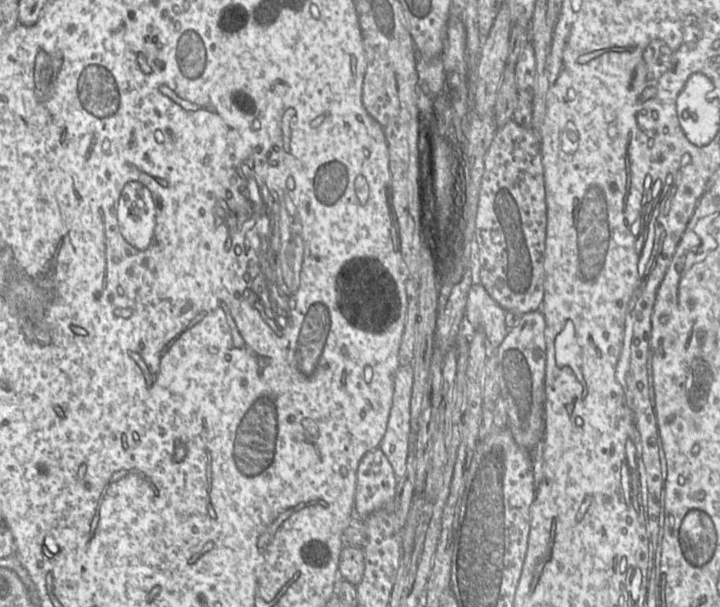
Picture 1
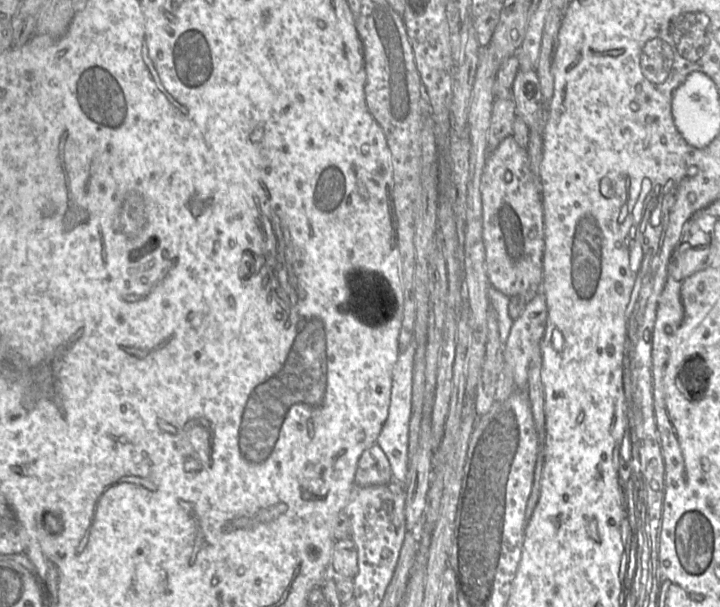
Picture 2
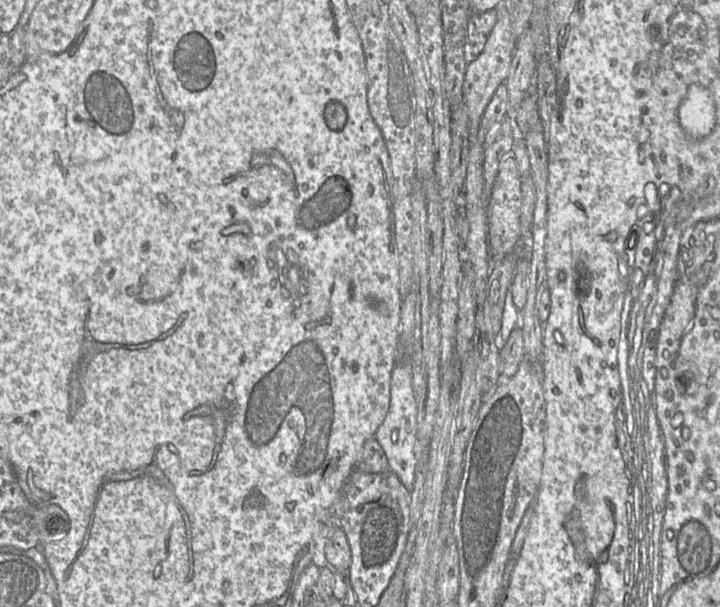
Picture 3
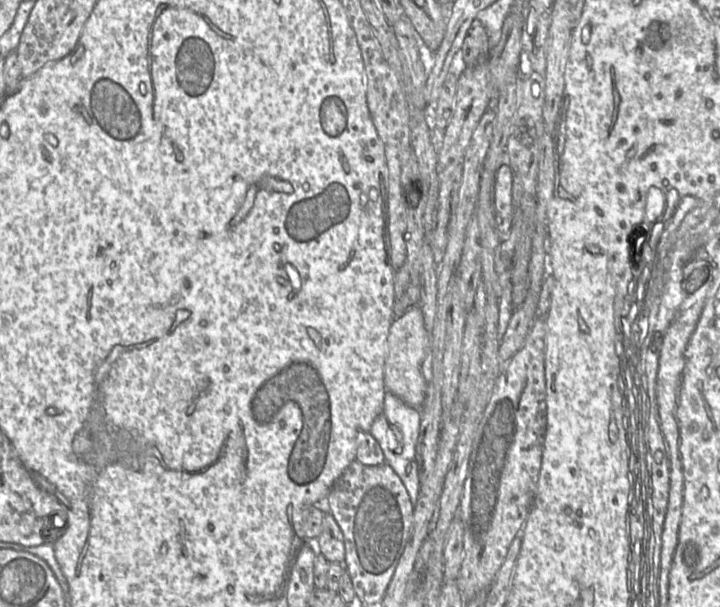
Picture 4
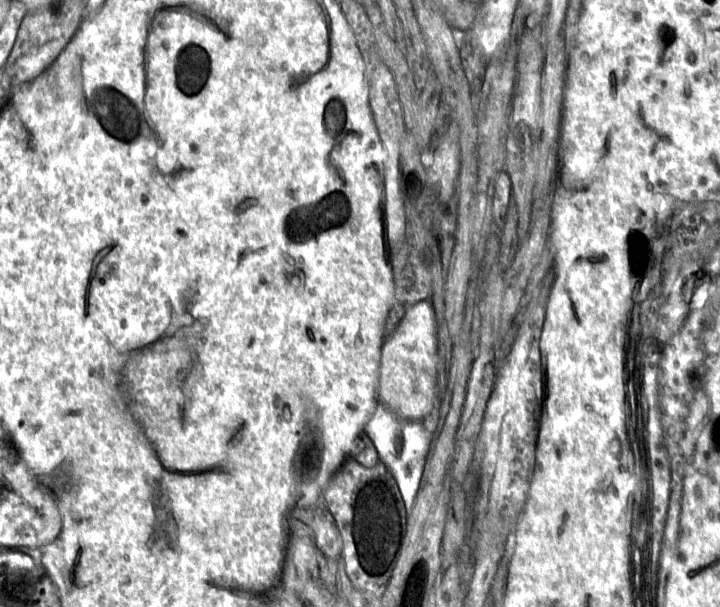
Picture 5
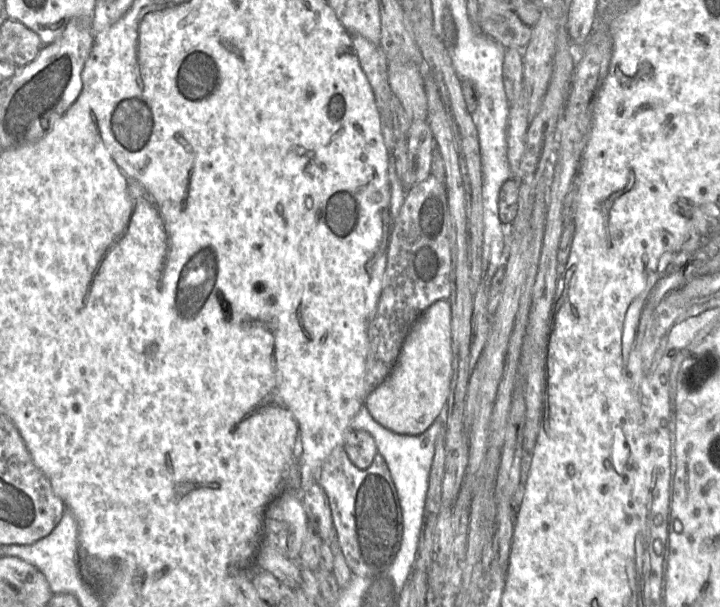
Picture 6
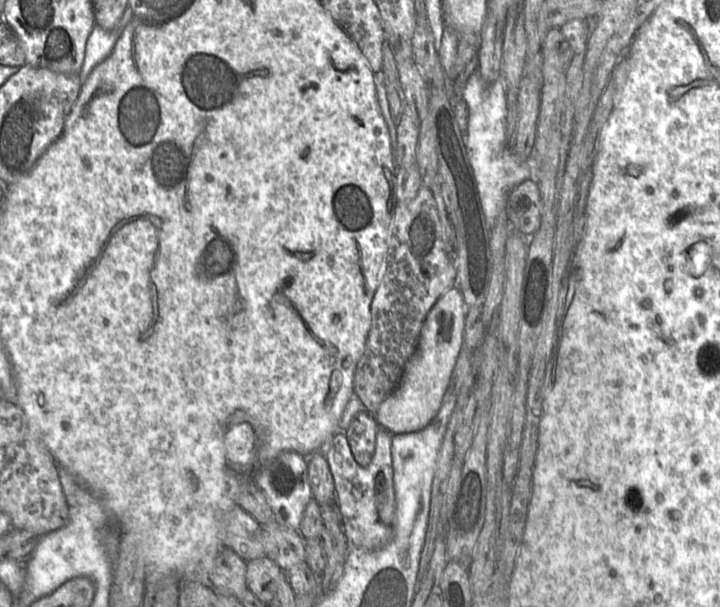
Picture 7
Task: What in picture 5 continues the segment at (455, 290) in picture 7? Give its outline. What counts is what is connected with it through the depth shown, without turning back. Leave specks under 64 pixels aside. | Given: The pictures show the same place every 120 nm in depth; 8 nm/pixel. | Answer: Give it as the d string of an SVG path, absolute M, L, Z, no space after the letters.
M423 300L408 309L396 330L383 342L377 398L398 417L409 421L421 421L433 409L436 386L435 313L430 300Z

